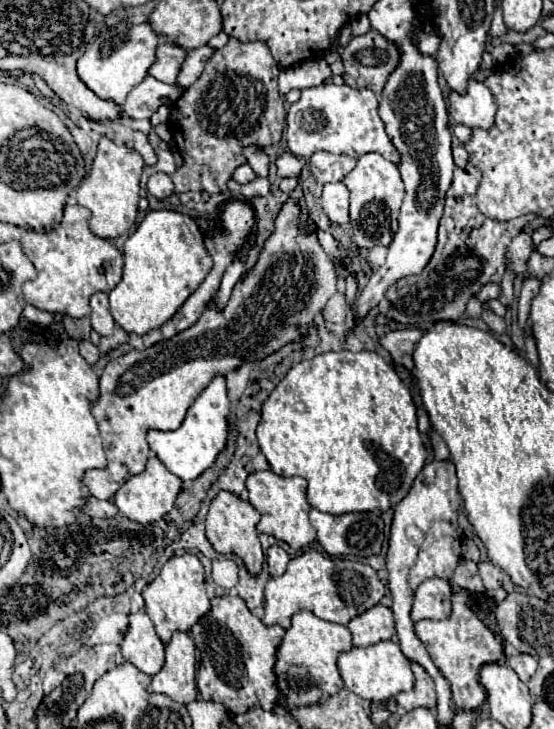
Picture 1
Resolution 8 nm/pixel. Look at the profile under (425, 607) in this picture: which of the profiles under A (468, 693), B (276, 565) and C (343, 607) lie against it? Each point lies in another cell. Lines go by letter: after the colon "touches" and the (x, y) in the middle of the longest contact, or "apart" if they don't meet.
A: touches (439, 619)
B: apart
C: apart

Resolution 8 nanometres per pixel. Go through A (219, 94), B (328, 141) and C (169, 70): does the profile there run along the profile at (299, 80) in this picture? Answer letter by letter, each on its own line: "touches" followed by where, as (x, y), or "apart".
A: touches (277, 82)
B: touches (314, 86)
C: apart

